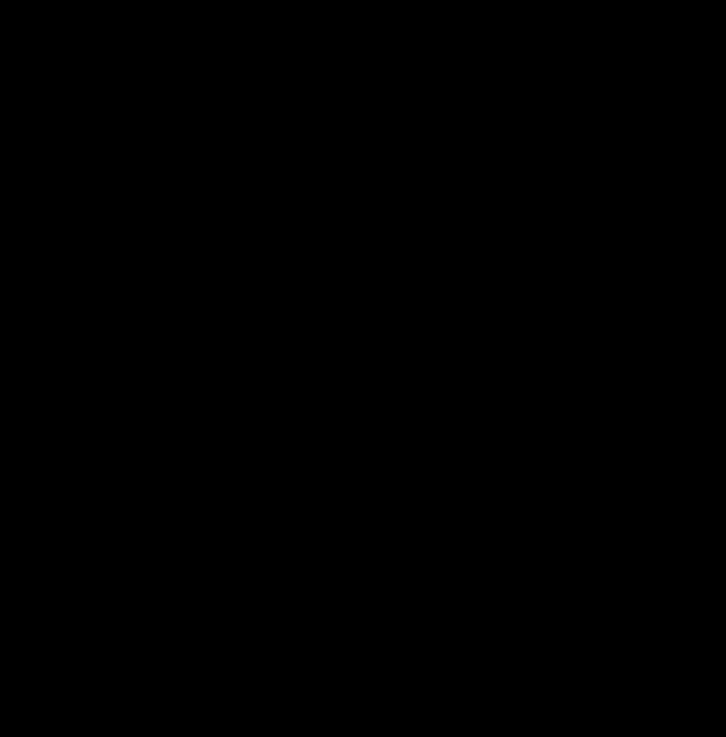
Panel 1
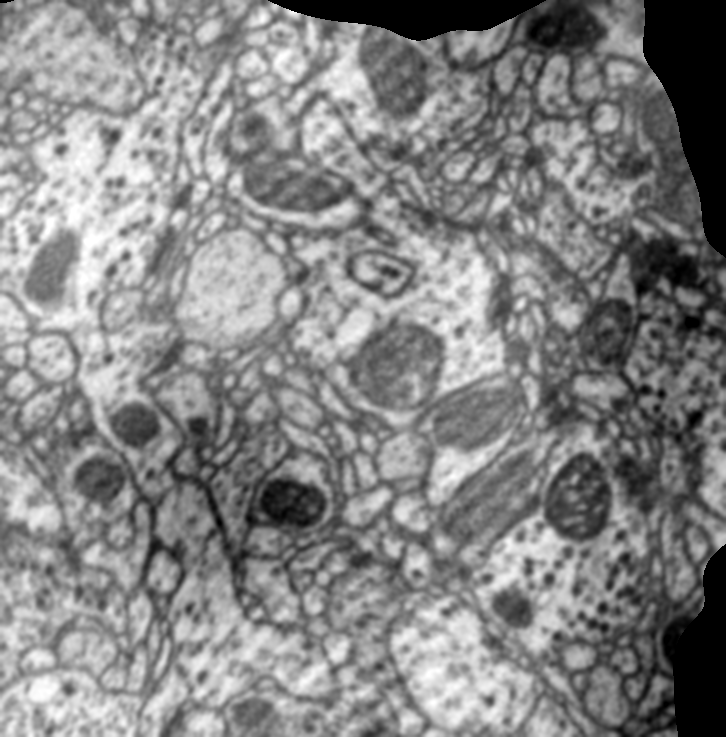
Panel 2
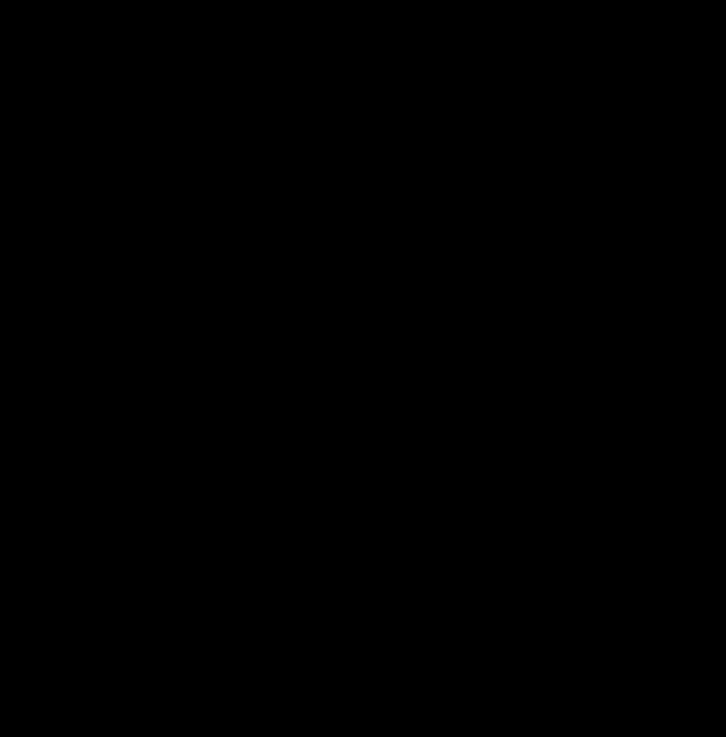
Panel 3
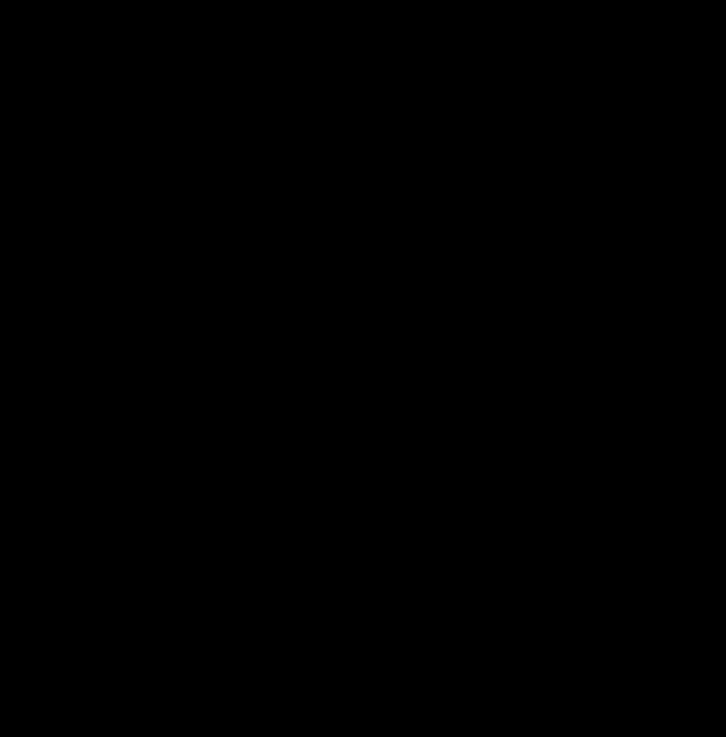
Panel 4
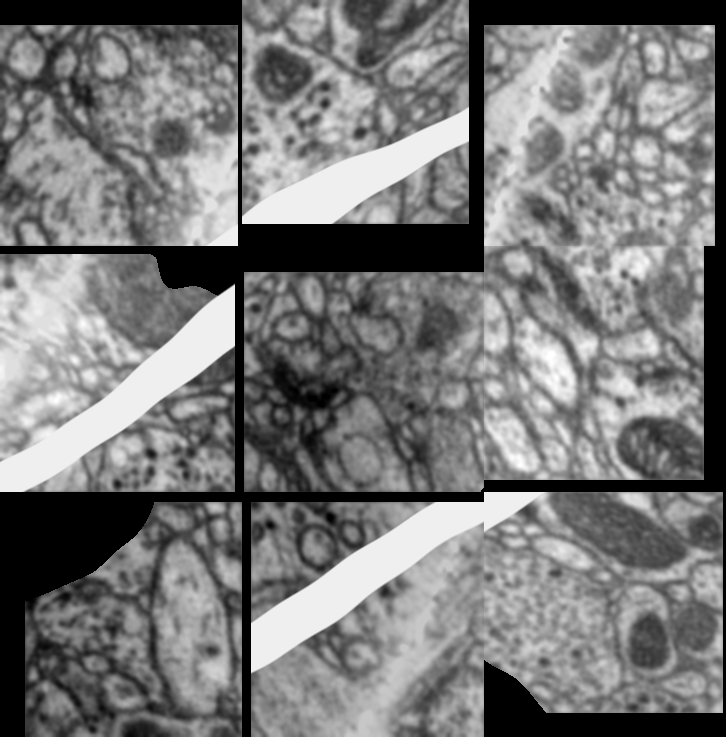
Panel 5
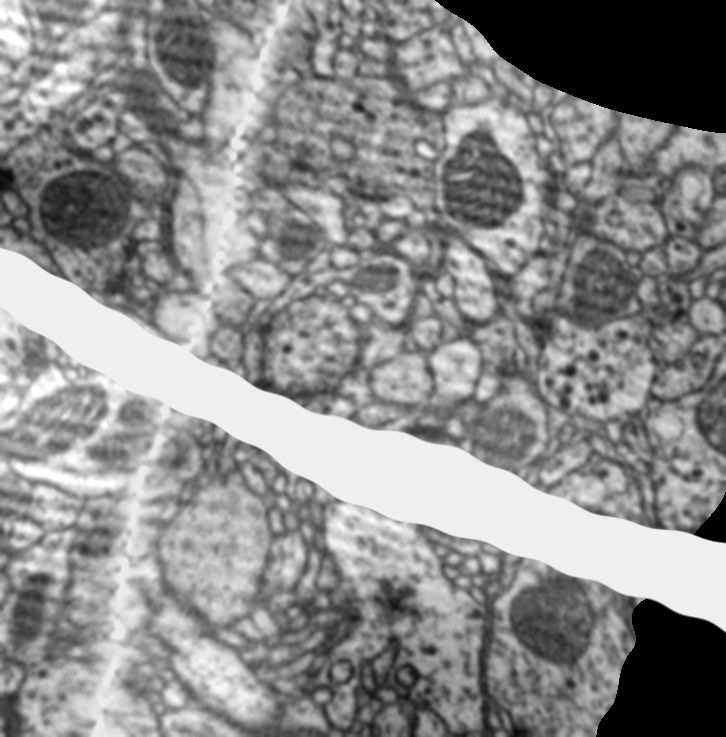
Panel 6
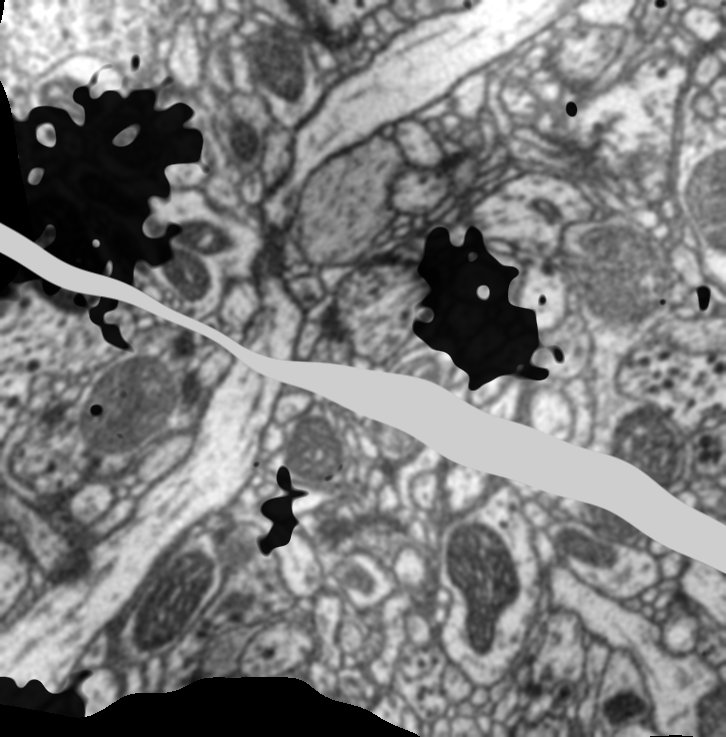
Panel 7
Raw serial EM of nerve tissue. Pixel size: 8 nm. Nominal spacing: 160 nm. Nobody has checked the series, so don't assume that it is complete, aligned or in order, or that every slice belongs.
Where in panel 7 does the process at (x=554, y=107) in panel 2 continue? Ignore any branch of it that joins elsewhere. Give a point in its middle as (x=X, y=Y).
(x=706, y=25)

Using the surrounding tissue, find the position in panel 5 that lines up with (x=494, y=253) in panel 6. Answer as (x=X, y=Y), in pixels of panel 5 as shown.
(x=604, y=396)

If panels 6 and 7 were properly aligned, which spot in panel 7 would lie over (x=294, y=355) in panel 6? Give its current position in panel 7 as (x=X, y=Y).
(x=374, y=308)

